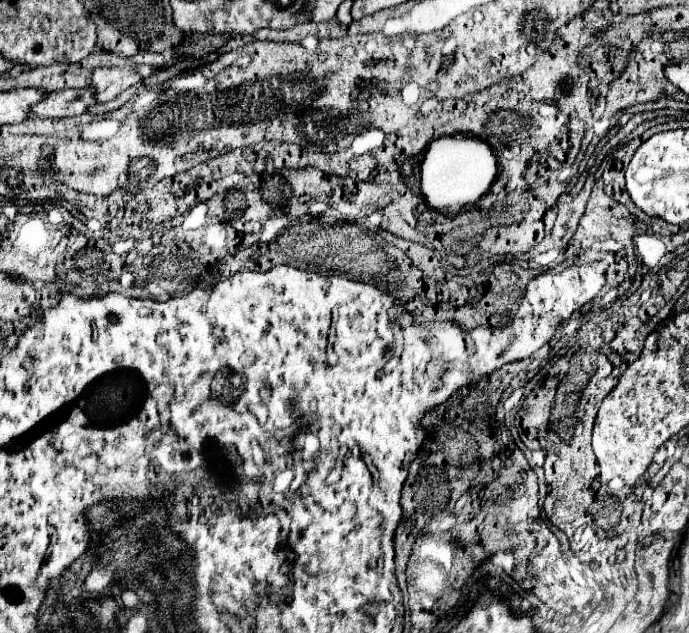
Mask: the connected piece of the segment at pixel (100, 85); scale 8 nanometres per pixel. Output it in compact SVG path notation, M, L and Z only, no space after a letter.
M123 66L123 68L95 68L91 86L97 90L97 102L113 100L117 94L127 90L133 84L143 82L137 74L137 66Z

